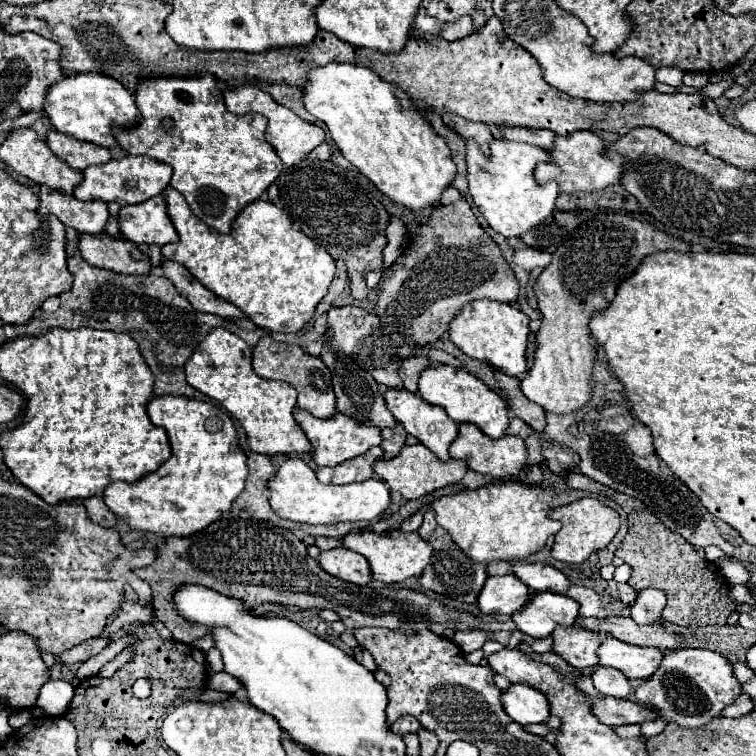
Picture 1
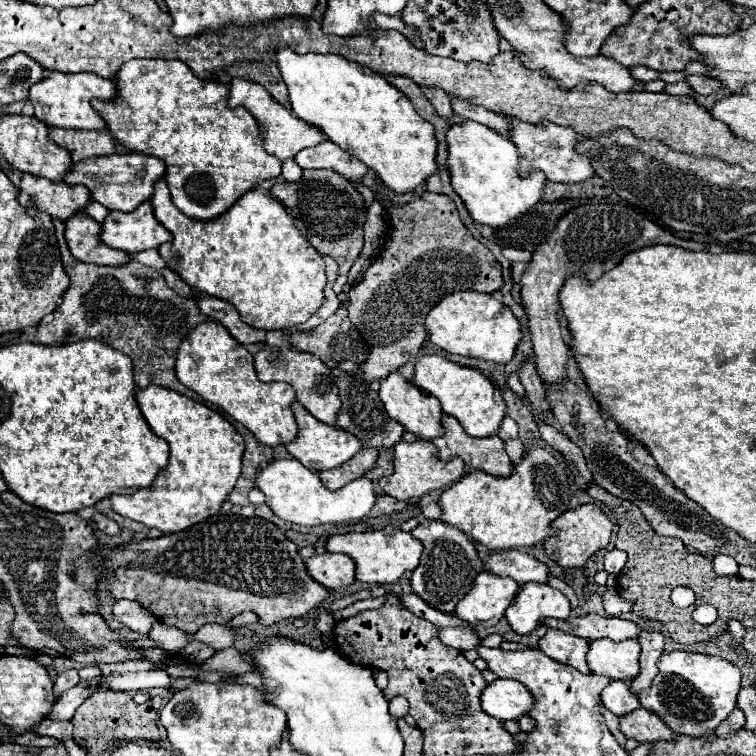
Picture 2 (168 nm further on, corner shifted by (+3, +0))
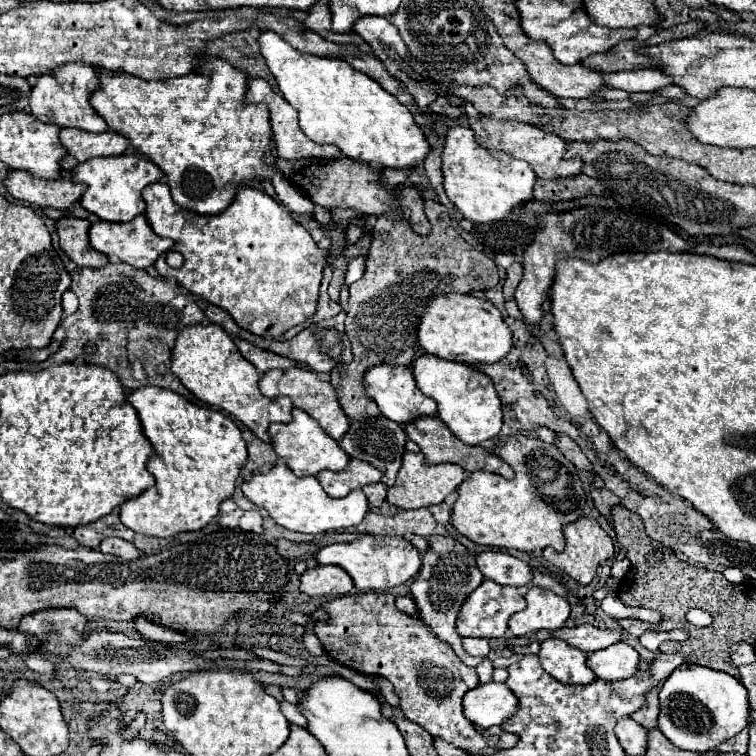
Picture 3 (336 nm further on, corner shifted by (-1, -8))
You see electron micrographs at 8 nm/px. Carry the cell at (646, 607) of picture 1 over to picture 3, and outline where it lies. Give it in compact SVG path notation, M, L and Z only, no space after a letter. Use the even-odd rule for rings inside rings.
M652 688L646 694L646 704L642 708L638 708L632 718L642 724L646 730L656 728L656 718L658 718L658 688Z

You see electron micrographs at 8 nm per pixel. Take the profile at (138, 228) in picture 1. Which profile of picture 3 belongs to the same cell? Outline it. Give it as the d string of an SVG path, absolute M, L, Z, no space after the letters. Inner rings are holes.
M136 216L134 220L126 222L126 224L118 224L118 222L94 222L90 226L90 246L106 256L116 256L122 262L134 266L134 268L148 268L156 262L156 258L164 252L168 252L174 244L170 238L160 238L158 234L154 234L154 230L150 228L146 216Z

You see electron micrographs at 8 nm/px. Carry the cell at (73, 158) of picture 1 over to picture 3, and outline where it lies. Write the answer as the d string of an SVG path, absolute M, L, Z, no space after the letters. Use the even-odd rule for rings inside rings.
M62 128L60 130L60 142L68 150L68 156L62 162L64 170L72 170L78 164L100 158L100 156L120 156L128 148L128 140L112 130L106 130L102 134L92 134L84 130L72 130Z

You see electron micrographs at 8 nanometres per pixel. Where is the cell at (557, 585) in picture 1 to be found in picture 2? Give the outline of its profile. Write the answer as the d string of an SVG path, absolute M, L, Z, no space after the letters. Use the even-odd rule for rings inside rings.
M502 550L490 554L486 570L496 576L510 576L518 584L548 580L548 568L534 556L520 550Z

